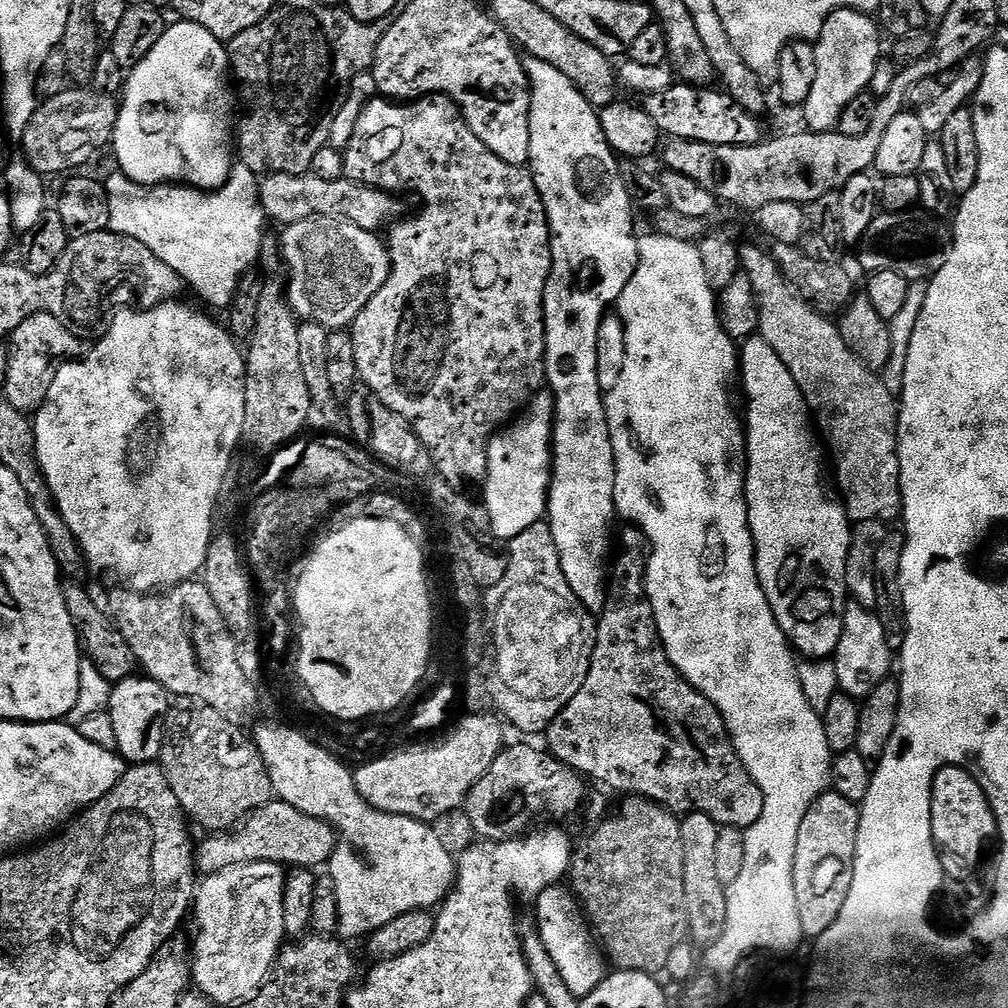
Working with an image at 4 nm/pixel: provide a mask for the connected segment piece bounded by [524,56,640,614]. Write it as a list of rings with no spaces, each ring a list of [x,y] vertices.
[[[528,56],[524,60],[524,70],[528,74],[528,87],[532,90],[532,101],[530,102],[530,158],[528,164],[532,173],[532,181],[536,183],[536,189],[540,195],[540,201],[544,204],[544,218],[550,233],[552,245],[552,269],[546,282],[544,291],[544,374],[547,387],[552,393],[552,401],[556,407],[556,416],[552,419],[552,481],[548,484],[548,511],[547,524],[552,531],[554,546],[558,550],[558,558],[562,566],[562,574],[566,582],[577,595],[578,602],[593,614],[599,614],[604,609],[606,599],[606,581],[610,571],[610,549],[614,544],[614,527],[612,519],[617,519],[616,499],[614,498],[614,482],[616,481],[616,459],[614,458],[614,446],[610,438],[610,426],[608,425],[608,409],[606,407],[606,396],[598,382],[598,326],[604,320],[608,308],[617,303],[624,287],[630,282],[632,275],[636,273],[636,267],[640,261],[640,246],[637,237],[632,237],[632,212],[634,205],[631,198],[626,194],[626,186],[622,186],[622,174],[620,173],[621,161],[618,159],[612,147],[606,142],[600,125],[600,113],[592,107],[586,98],[562,74],[562,70],[554,70],[550,62],[542,62],[538,58]]]

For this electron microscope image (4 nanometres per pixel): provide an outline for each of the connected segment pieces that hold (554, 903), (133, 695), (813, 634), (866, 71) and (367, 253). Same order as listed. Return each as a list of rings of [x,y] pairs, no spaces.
[[[548,886],[540,893],[540,940],[548,959],[556,964],[556,972],[569,992],[583,998],[604,980],[606,957],[594,939],[594,933],[571,891],[564,886]]]
[[[133,674],[112,684],[112,696],[106,711],[114,722],[115,751],[129,765],[146,764],[157,759],[164,744],[164,715],[168,712],[170,694],[147,674]]]
[[[759,334],[748,337],[747,340],[739,345],[738,376],[744,379],[744,396],[748,399],[748,424],[746,420],[748,469],[742,472],[742,483],[744,486],[744,501],[748,507],[748,529],[752,535],[754,550],[756,551],[756,573],[760,579],[762,590],[766,594],[766,602],[770,602],[770,610],[774,610],[774,618],[793,649],[801,657],[811,658],[813,661],[828,658],[835,653],[838,642],[842,638],[842,626],[844,625],[844,609],[846,607],[844,567],[846,566],[846,558],[848,557],[848,541],[850,539],[848,512],[844,509],[843,499],[837,495],[833,485],[830,483],[829,473],[828,476],[824,473],[824,464],[826,468],[826,452],[822,447],[821,441],[818,439],[818,432],[814,427],[813,417],[808,411],[808,403],[804,401],[802,390],[798,386],[798,382],[794,382],[794,374],[790,374],[790,370],[786,370],[786,362],[782,362],[782,358],[778,358],[778,354],[774,354],[774,346],[770,346],[770,342],[766,342]]]
[[[839,8],[827,16],[818,39],[813,43],[814,81],[802,105],[807,129],[813,132],[831,131],[842,110],[869,87],[877,62],[882,58],[880,36],[882,37],[881,29],[869,13],[854,11],[852,8]]]
[[[338,216],[306,218],[287,225],[281,232],[284,233],[278,236],[280,259],[286,269],[286,291],[292,311],[301,321],[320,323],[327,330],[347,329],[386,282],[390,265],[385,241],[377,233],[362,230],[362,226]]]

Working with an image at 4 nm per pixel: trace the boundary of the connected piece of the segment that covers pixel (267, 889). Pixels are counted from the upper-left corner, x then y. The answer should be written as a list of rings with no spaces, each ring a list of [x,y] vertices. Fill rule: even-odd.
[[[270,861],[253,864],[235,864],[221,872],[205,875],[199,881],[194,892],[194,916],[196,912],[196,941],[190,944],[192,961],[191,983],[203,996],[208,997],[213,1005],[243,1005],[246,1000],[253,1000],[265,980],[269,979],[280,949],[286,940],[284,931],[284,877],[285,869]]]

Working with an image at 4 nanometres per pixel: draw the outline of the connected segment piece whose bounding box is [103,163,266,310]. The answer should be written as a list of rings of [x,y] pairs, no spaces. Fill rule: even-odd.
[[[237,163],[228,180],[215,190],[189,188],[179,184],[139,184],[116,170],[109,180],[103,181],[110,202],[111,231],[134,238],[142,246],[150,246],[170,270],[174,270],[185,285],[196,287],[196,292],[212,308],[227,310],[236,296],[242,281],[257,267],[260,259],[260,244],[266,235],[266,217],[260,206],[260,185],[257,173]]]

